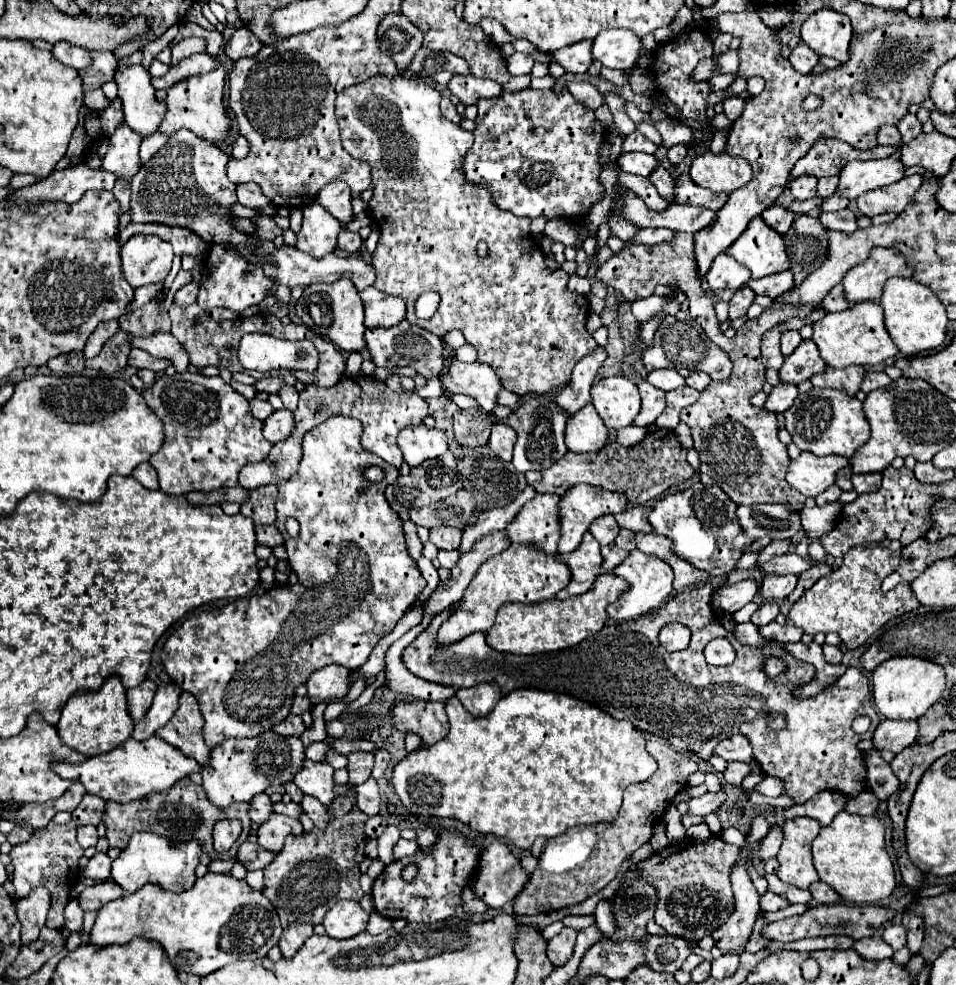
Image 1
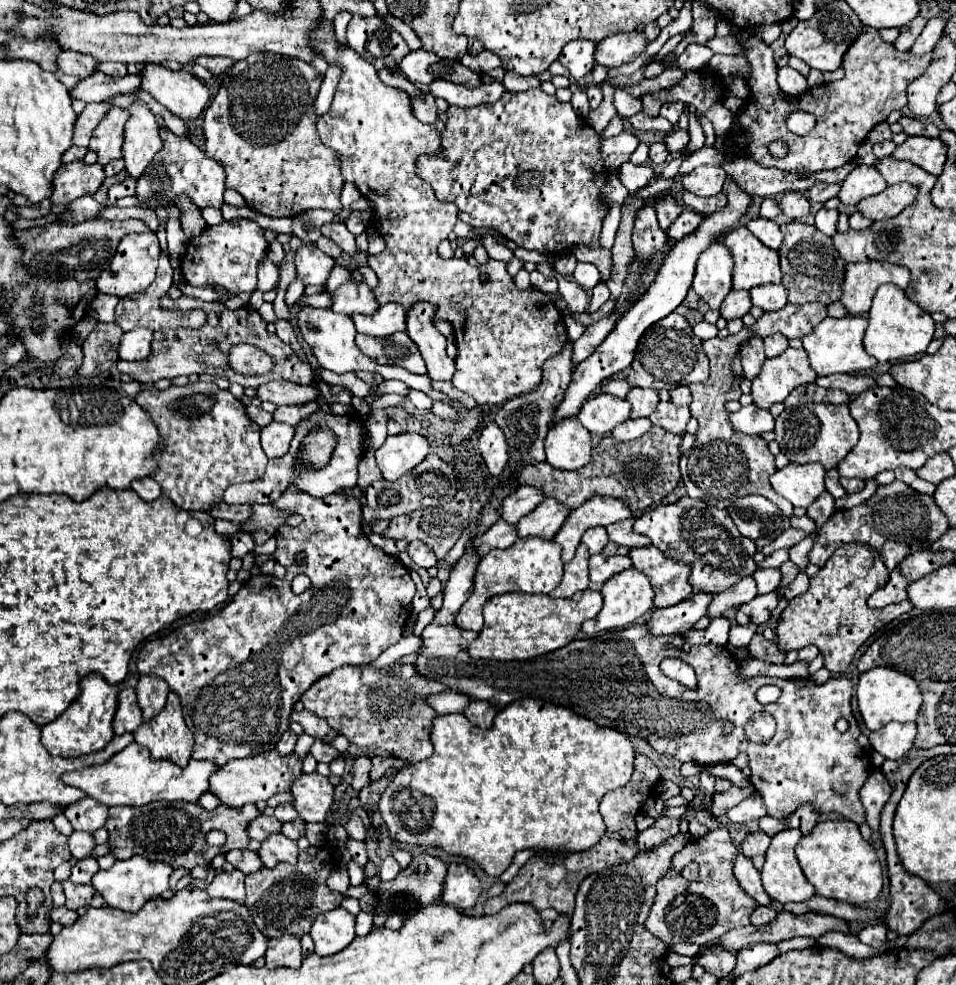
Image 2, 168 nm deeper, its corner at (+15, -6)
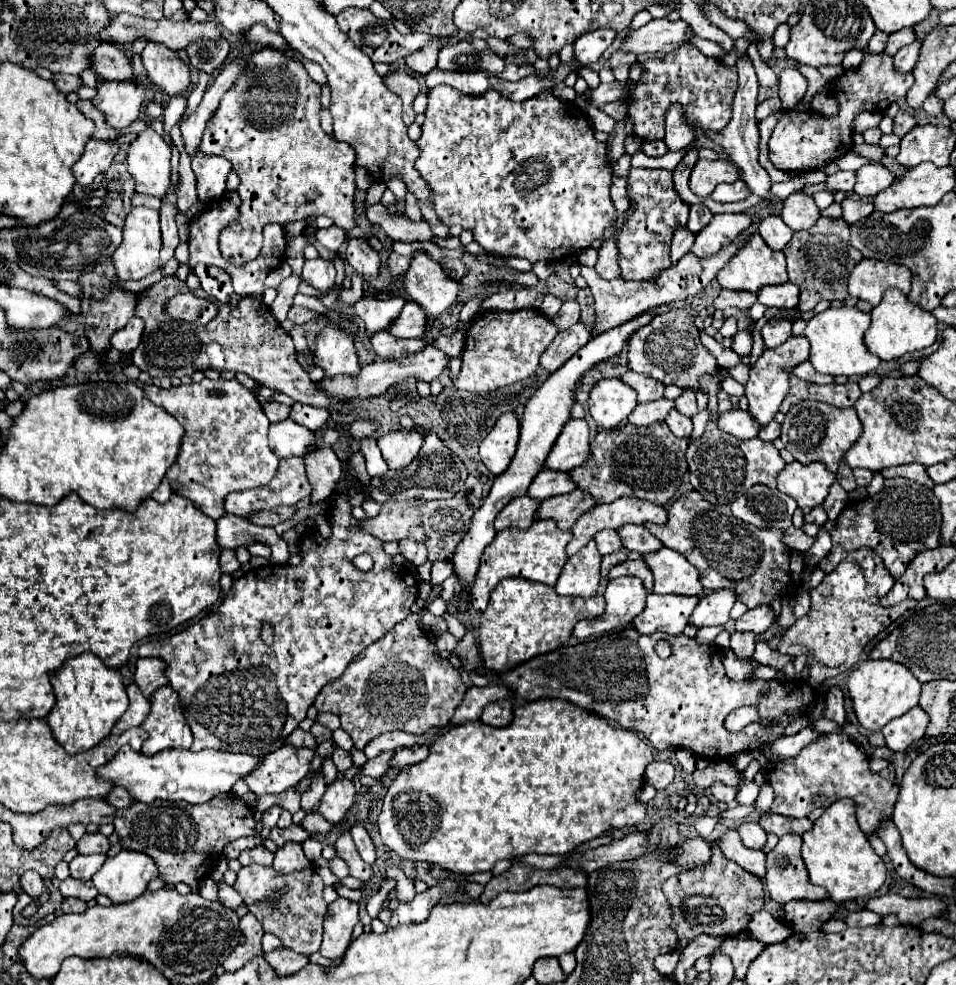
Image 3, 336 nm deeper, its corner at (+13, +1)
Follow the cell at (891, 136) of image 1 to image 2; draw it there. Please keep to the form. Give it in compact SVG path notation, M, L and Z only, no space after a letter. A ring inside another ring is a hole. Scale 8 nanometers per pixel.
M883 141L883 143L875 143L873 145L873 155L875 157L889 157L895 151L895 143L893 141Z

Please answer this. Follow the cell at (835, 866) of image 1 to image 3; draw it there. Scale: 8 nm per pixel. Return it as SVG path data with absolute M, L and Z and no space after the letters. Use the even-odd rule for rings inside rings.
M847 798L831 804L821 818L813 822L813 828L803 834L803 862L809 870L813 884L823 886L829 898L835 902L847 902L875 894L885 878L885 862L875 854L867 836L861 832L855 820L855 804Z

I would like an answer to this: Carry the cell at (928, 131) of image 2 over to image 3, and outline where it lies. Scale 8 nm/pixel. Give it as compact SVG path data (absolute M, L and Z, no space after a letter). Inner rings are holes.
M899 110L897 112L897 116L895 116L895 128L893 128L893 132L897 134L897 136L905 136L909 130L913 130L917 126L917 120L915 120L915 116L913 114L909 114L909 112L905 112L905 110Z

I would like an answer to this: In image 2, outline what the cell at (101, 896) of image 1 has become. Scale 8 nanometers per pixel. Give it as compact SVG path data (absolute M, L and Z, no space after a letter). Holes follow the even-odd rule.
M65 881L63 887L65 887L65 897L67 897L67 903L65 903L67 909L77 911L81 907L89 907L93 893L95 893L95 889L91 885L75 885L71 881Z

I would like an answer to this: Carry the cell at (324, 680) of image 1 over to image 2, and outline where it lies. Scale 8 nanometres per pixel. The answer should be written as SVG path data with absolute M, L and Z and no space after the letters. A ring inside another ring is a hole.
M345 665L333 671L333 675L321 677L303 697L307 711L327 719L329 727L345 735L357 747L379 747L387 753L407 759L411 763L423 761L433 755L433 743L429 741L435 709L425 703L429 695L443 693L449 687L441 681L425 679L417 675L415 665L393 665L383 669Z

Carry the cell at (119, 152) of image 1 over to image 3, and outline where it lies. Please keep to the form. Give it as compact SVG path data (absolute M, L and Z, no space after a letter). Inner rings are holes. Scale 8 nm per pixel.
M103 80L97 86L97 96L91 102L97 106L97 110L103 112L109 126L113 126L115 130L123 130L139 118L143 100L145 90L139 84Z

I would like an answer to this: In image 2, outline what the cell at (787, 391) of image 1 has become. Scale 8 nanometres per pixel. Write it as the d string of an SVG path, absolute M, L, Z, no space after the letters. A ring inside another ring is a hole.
M753 405L741 407L737 413L729 413L731 427L745 435L761 435L765 431L773 431L775 421L769 411L757 411Z

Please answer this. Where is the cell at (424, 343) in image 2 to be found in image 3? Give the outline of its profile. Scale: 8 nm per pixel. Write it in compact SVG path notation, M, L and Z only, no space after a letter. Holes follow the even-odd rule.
M417 250L405 278L405 292L415 304L423 308L429 332L431 324L453 306L459 292L459 284L451 280L427 252Z

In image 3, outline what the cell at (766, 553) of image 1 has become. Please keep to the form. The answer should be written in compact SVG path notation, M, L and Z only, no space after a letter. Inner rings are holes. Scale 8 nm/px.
M821 506L813 508L807 516L805 516L805 522L807 524L817 524L817 526L823 526L827 522L827 516L825 516L825 510Z

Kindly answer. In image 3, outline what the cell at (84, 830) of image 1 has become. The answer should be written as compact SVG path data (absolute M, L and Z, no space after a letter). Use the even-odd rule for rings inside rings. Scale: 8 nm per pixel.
M87 832L77 842L77 852L79 854L107 854L107 850L109 850L109 840L101 832L95 832L95 834Z

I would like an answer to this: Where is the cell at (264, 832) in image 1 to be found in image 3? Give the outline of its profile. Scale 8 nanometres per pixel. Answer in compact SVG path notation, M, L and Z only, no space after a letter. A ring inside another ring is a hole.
M287 842L285 846L277 848L277 852L275 852L273 868L277 872L295 872L295 870L303 870L309 866L311 866L311 862L305 858L301 844Z

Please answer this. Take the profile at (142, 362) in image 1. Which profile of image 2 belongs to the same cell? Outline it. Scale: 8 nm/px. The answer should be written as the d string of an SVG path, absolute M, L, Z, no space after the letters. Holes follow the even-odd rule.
M169 295L163 297L165 301L165 309L179 309L179 311L187 311L189 307L201 307L205 311L209 311L209 323L205 327L201 327L201 331L157 331L157 353L151 353L147 357L147 361L135 361L135 363L127 363L127 361L119 361L117 367L121 373L131 375L133 379L137 379L143 385L153 385L159 379L175 379L179 375L219 375L229 379L231 383L239 383L243 387L259 387L263 383L275 381L275 379L283 379L283 381L293 381L293 383L305 383L311 385L313 383L313 369L309 363L301 363L299 357L295 355L295 351L285 345L275 333L267 331L267 323L261 319L261 315L253 309L253 307L241 307L241 309L227 309L223 303L205 303L201 299L193 299L193 297L185 297L181 295L179 299L171 299ZM239 343L251 343L253 347L265 351L269 357L273 357L273 371L261 377L243 377L239 373L235 373L229 365L229 349L233 345Z

